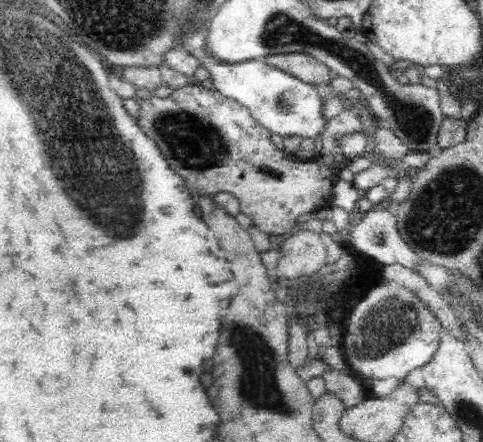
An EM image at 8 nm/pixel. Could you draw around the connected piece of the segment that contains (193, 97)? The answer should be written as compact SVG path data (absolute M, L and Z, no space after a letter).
M191 84L182 89L172 91L166 99L156 96L150 99L141 99L135 91L134 101L139 105L137 123L141 126L143 134L149 137L160 149L163 158L173 171L183 178L183 183L193 188L196 195L213 195L217 192L229 192L239 201L240 211L253 221L254 225L263 233L284 238L296 226L296 219L302 215L318 212L328 207L332 201L332 185L335 183L339 169L347 163L347 157L343 157L337 138L351 131L359 132L361 129L360 119L350 111L351 106L333 119L329 120L324 129L324 135L328 138L320 156L312 163L305 162L302 158L293 161L289 152L278 151L271 141L272 134L266 127L254 121L251 113L242 107L234 99L221 95L214 89L201 89L198 84Z

